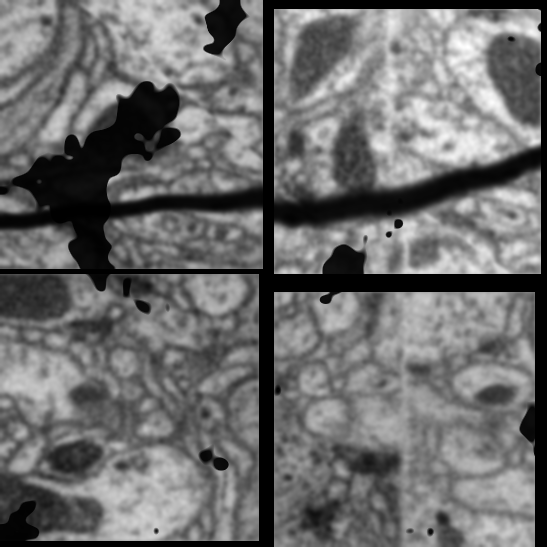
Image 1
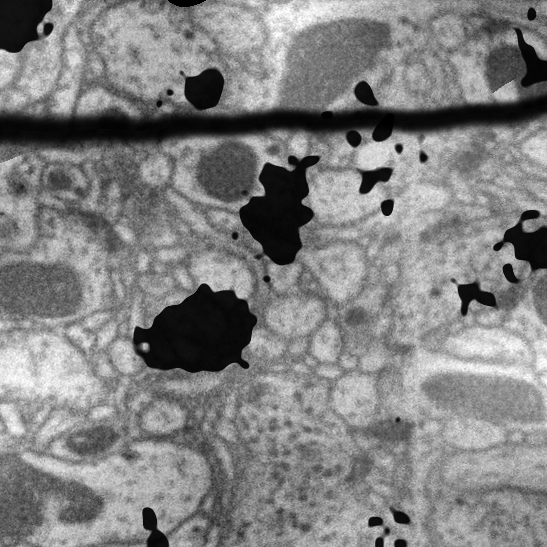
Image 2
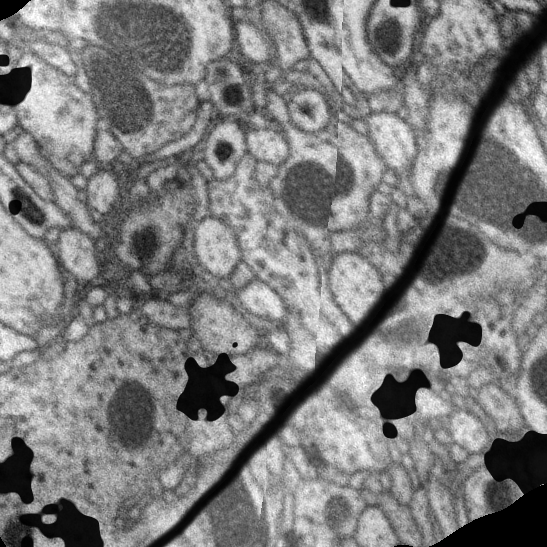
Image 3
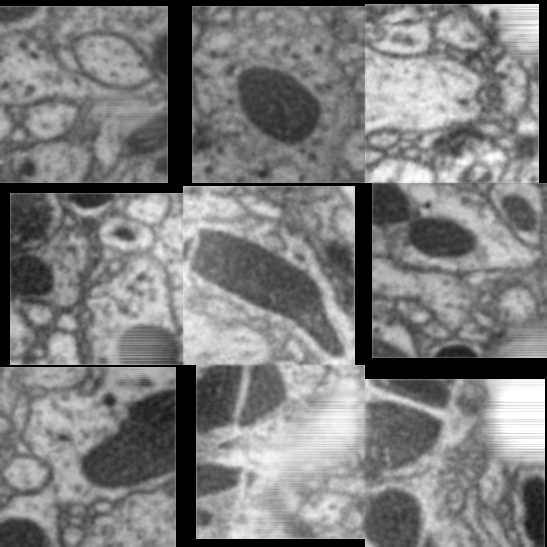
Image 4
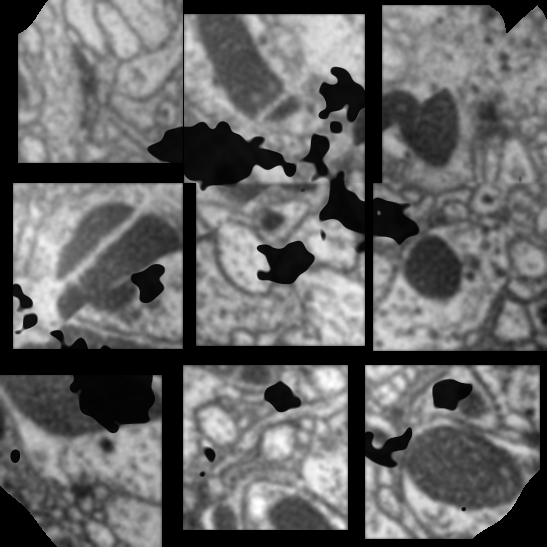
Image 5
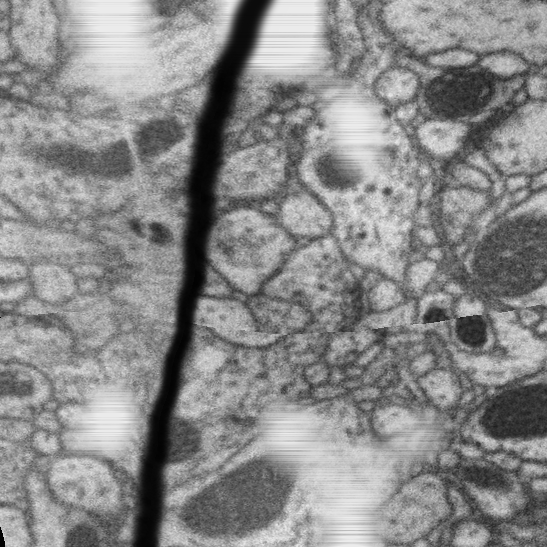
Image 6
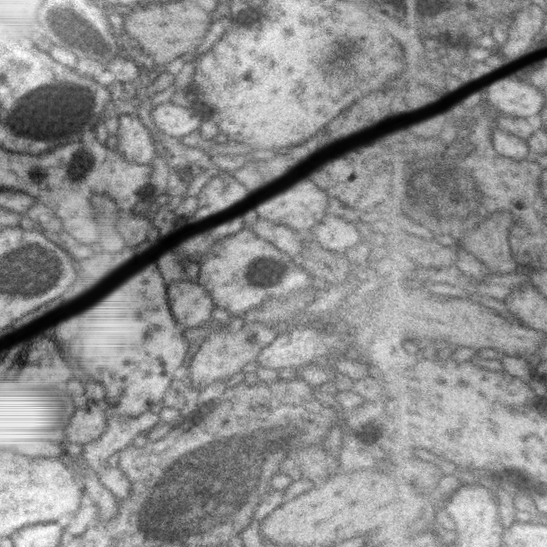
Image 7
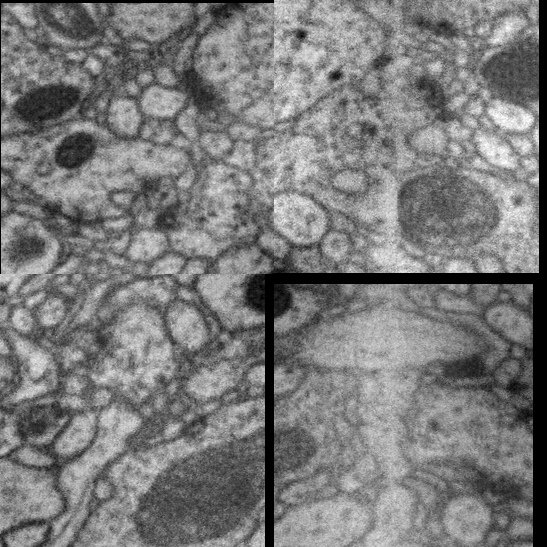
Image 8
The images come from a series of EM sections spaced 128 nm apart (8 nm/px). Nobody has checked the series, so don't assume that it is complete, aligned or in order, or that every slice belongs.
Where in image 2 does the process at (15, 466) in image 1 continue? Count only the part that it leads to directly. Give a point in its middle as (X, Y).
(60, 421)

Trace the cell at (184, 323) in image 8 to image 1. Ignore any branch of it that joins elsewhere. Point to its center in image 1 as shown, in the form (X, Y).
(215, 290)

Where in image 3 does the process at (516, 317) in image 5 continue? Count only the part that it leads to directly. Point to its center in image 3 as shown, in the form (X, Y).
(102, 192)

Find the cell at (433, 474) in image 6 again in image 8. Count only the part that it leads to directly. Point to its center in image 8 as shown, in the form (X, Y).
(156, 11)

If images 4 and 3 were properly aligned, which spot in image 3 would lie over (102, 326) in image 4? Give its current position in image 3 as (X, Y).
(136, 188)

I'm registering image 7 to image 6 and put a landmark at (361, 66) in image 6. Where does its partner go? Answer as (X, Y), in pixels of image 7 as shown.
(118, 449)

